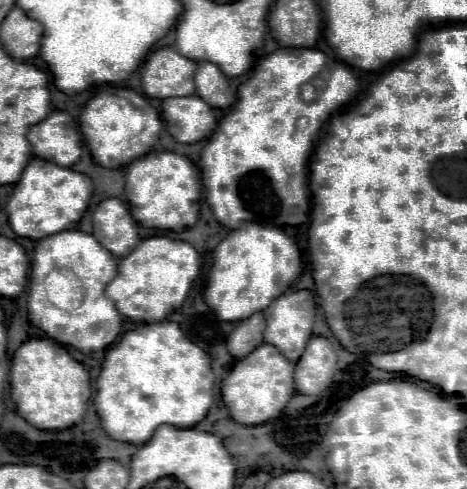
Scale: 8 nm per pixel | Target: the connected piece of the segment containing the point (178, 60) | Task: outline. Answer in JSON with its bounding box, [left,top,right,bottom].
[141,47,195,99]

